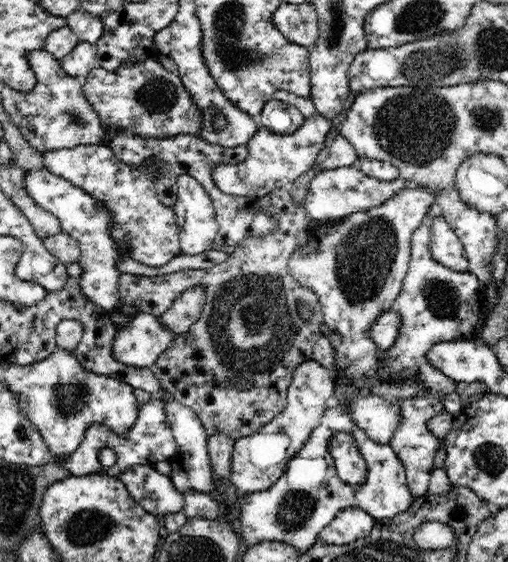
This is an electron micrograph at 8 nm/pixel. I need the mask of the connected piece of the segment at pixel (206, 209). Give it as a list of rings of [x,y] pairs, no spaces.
[[[181,175],[178,178],[178,193],[172,209],[175,211],[177,225],[180,229],[181,254],[201,254],[215,247],[214,240],[219,231],[215,209],[211,197],[196,178],[189,175]]]

